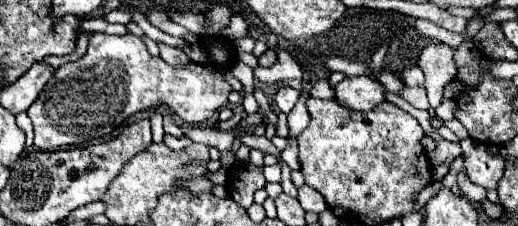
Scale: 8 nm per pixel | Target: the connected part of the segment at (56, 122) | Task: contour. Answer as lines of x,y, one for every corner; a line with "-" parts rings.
96,32
90,36
90,44
86,54
76,60
62,64
58,72
48,80
46,88
42,90
42,96
28,108
28,116
34,124
34,146
38,150
56,150
60,146
72,146
72,144
86,144
96,138
108,136
114,128
118,128
128,116
144,110
144,108
160,108
168,106
174,110
182,122
186,124
202,124
208,120
218,108
228,104
228,94
232,92
230,84
224,82
220,76
214,76
208,66
202,64
190,64
186,68
172,68
162,58
152,58
144,46
144,42
134,36
108,36
102,32

